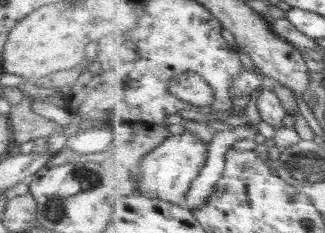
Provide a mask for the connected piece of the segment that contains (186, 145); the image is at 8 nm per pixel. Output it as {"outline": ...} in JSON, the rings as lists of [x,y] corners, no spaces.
{"outline":[[[190,131],[167,138],[156,150],[141,160],[140,186],[137,187],[137,191],[148,197],[160,197],[179,205],[183,204],[193,188],[194,181],[209,162],[210,145],[211,143],[206,144],[204,140]]]}

